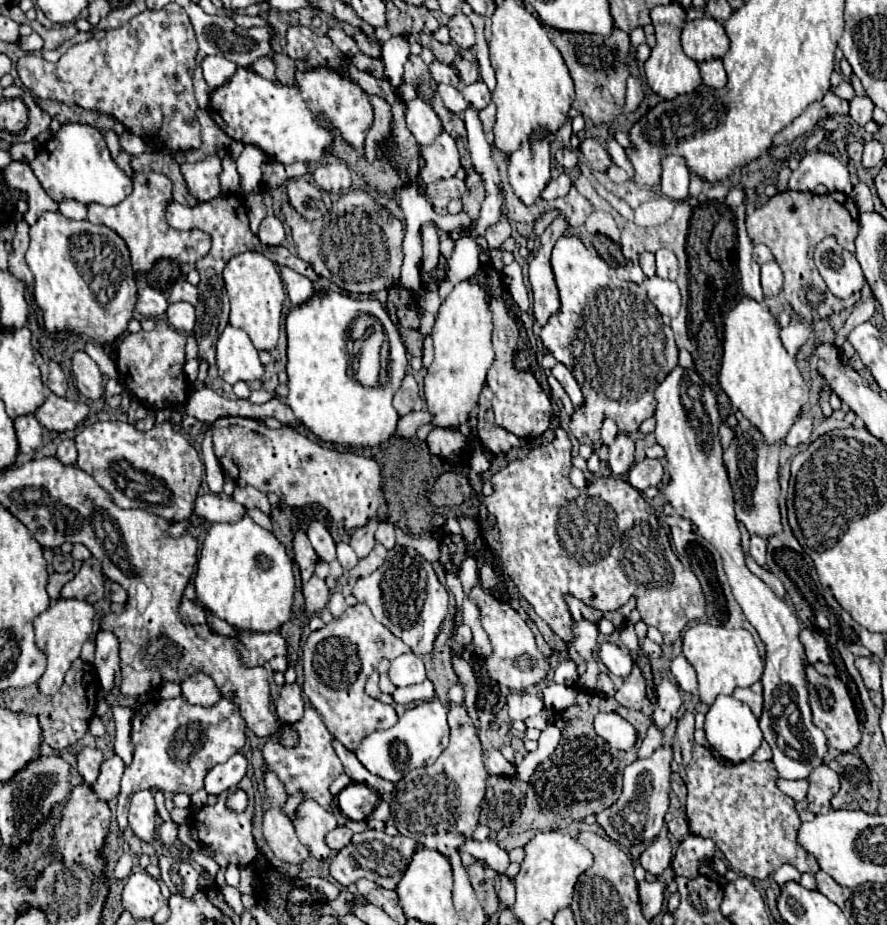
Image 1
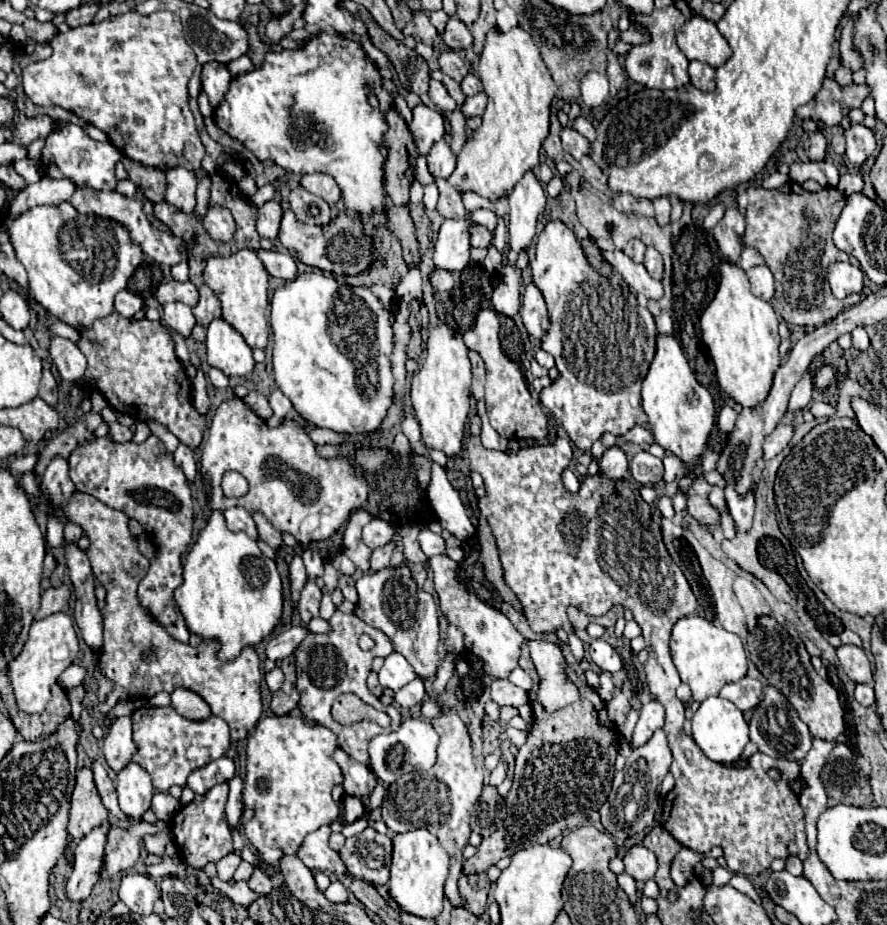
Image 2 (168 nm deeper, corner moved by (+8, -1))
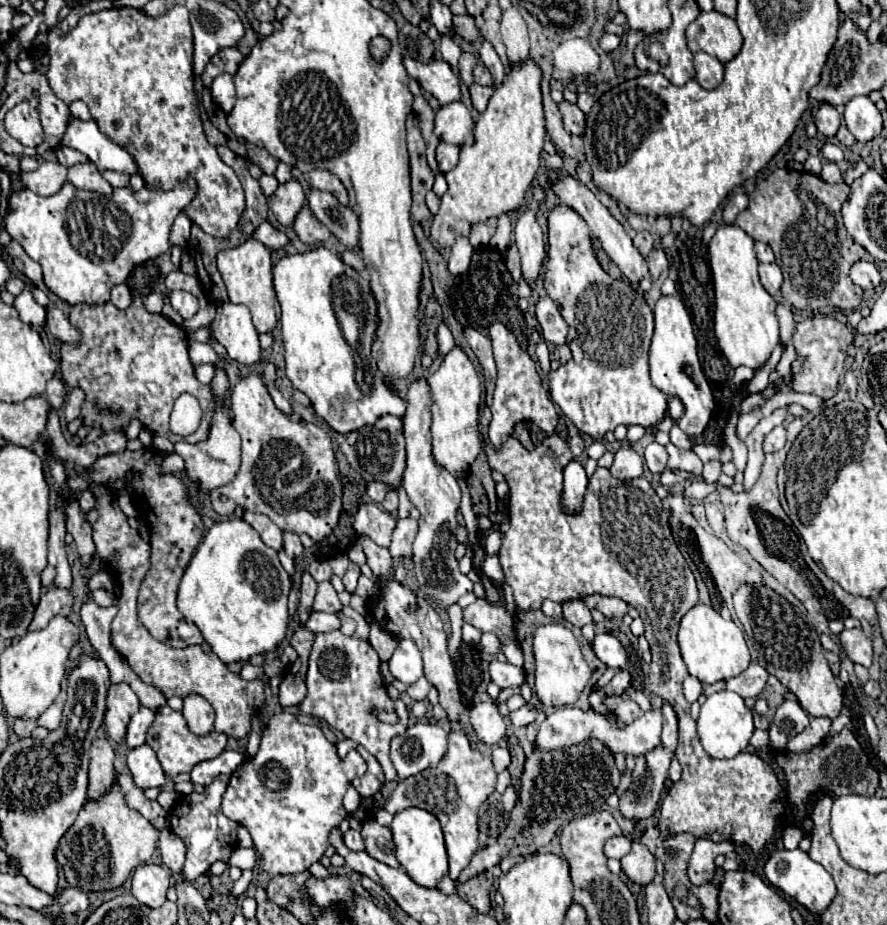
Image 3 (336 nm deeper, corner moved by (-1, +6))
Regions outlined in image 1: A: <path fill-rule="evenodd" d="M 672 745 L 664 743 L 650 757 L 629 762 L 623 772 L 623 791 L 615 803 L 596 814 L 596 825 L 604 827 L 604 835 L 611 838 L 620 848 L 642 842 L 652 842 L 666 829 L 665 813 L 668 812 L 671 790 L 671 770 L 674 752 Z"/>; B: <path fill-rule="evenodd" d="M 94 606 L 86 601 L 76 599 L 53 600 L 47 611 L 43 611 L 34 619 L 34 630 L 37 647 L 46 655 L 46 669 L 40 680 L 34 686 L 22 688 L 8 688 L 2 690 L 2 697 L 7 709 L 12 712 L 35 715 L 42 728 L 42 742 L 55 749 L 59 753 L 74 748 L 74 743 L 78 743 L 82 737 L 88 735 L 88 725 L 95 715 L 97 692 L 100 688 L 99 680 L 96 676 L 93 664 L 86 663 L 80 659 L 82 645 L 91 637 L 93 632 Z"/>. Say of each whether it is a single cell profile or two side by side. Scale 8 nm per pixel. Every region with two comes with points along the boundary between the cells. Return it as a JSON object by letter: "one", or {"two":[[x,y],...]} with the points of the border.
{"A":"one","B":{"two":[[78,657],[64,674],[63,682],[55,694],[42,694],[37,690],[37,684]]}}

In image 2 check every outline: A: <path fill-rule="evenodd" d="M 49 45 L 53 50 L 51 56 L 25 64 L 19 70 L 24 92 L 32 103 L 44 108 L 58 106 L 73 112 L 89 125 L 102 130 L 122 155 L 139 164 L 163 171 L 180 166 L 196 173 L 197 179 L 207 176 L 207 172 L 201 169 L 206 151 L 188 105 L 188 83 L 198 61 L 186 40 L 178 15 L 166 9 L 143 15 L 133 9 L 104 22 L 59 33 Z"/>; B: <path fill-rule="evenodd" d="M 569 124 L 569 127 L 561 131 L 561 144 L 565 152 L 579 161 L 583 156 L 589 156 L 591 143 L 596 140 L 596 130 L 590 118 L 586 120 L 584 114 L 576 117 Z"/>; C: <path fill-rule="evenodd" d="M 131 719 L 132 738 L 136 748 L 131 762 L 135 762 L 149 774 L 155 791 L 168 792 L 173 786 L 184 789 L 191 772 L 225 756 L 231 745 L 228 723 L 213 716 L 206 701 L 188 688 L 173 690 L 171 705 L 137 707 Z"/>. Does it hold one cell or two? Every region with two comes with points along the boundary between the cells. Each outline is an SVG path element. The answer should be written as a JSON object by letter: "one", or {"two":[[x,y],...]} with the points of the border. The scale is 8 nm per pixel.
{"A":"one","B":{"two":[[569,127],[572,126],[590,143]]},"C":{"two":[[170,705],[189,719],[199,720],[211,715]]}}

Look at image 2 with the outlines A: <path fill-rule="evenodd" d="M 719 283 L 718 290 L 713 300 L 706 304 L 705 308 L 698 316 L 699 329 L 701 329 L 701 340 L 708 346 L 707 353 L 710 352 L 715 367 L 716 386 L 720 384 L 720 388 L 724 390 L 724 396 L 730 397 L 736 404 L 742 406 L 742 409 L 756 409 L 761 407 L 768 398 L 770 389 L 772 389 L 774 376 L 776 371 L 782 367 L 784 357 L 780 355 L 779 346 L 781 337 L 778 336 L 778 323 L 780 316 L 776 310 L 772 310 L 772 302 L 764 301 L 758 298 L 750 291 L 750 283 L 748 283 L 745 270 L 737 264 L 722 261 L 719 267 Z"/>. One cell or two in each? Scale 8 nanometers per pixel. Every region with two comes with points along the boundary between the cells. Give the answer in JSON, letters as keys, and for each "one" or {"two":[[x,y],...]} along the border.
{"A":"one"}

